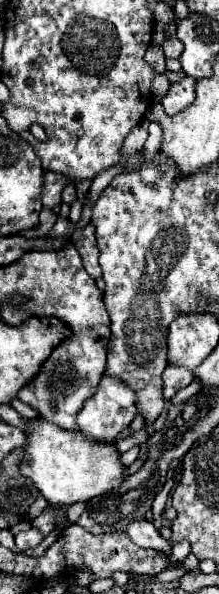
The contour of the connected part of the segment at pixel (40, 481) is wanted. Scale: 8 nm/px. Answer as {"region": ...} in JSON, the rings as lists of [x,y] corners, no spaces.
{"region":[[[43,419],[27,421],[27,425],[29,433],[21,473],[35,483],[35,487],[51,505],[91,501],[101,493],[119,489],[127,479],[127,467],[121,465],[121,455],[115,445],[101,443],[79,431],[65,431]]]}

